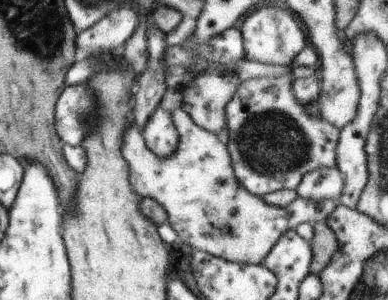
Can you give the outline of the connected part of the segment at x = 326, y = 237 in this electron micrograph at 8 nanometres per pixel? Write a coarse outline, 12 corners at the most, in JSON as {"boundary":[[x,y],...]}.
{"boundary":[[314,224],[310,271],[319,276],[338,249],[334,231]]}

